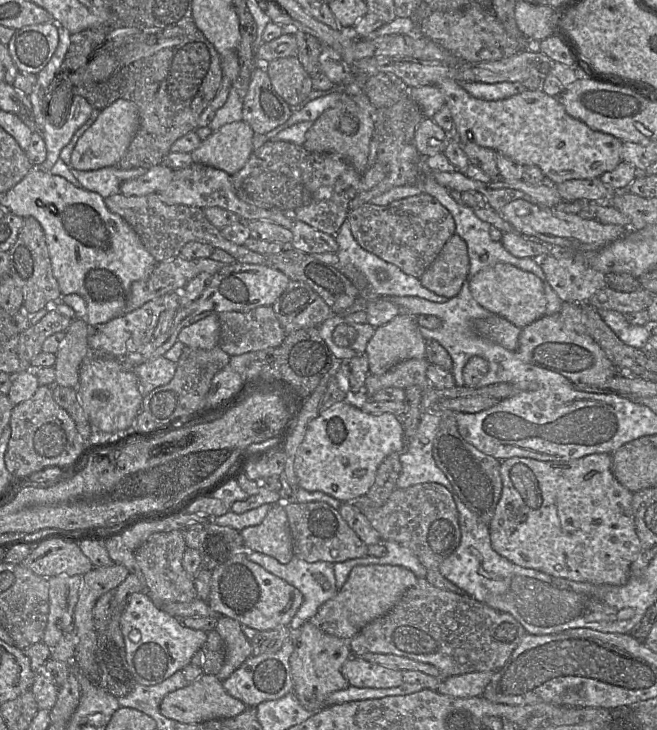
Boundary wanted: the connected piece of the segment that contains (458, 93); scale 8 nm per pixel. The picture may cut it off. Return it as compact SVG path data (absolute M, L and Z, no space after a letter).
M445 79L436 86L445 97L453 120L453 135L462 144L475 144L501 153L521 166L537 166L543 172L546 181L560 184L568 180L600 178L606 172L614 170L622 162L622 144L619 139L591 130L583 122L569 116L557 97L546 95L540 90L525 90L510 98L487 101L472 97L454 79Z

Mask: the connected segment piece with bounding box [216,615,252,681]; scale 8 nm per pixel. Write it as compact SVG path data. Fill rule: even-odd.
M220 615L218 617L216 631L226 647L224 665L217 674L218 678L223 681L252 656L252 646L242 629L242 625L228 616Z

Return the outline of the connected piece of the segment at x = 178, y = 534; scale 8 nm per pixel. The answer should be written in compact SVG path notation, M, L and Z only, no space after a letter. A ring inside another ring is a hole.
M181 530L154 533L134 551L139 569L145 578L145 588L151 599L190 602L198 598L194 579L182 565L185 551L186 543Z

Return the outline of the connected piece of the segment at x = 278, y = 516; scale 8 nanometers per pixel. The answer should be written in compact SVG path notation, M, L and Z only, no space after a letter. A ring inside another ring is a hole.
M281 499L277 503L269 504L274 504L274 506L269 510L264 520L256 526L244 528L240 533L246 544L247 551L257 551L275 558L282 564L287 564L294 557L294 546L285 505L282 504Z

